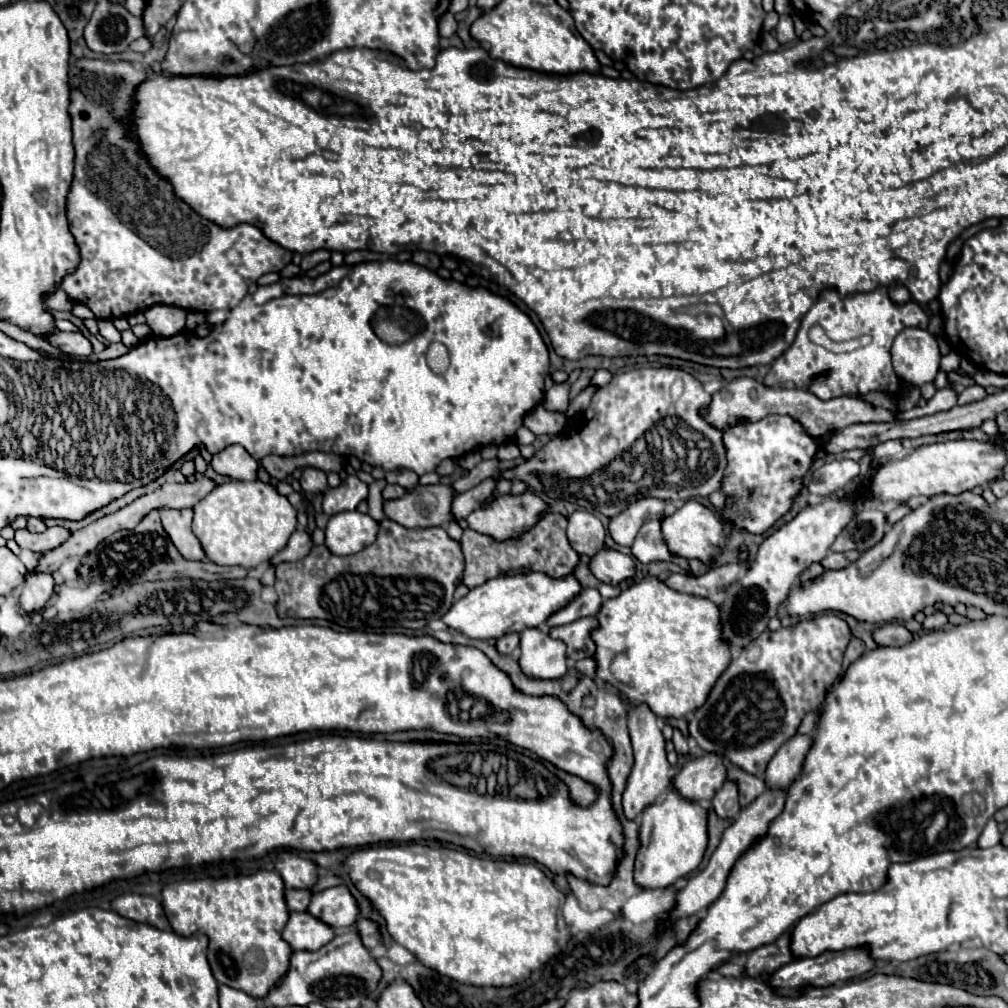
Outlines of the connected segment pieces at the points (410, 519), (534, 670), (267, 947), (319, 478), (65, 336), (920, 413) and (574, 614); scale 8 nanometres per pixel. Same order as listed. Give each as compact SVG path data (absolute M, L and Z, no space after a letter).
M444 484L416 486L414 492L404 494L398 500L386 500L384 514L406 528L442 526L452 520L450 504L452 504L450 486Z
M528 628L520 634L518 664L528 678L558 680L566 674L566 646L552 640L538 628Z
M260 870L252 876L236 876L236 878L206 878L192 882L176 882L162 890L162 906L170 920L170 926L176 934L194 934L202 932L210 940L208 962L214 972L218 984L242 990L254 998L266 998L272 986L278 986L280 978L288 974L288 962L292 956L292 946L282 940L282 930L288 922L288 906L284 902L284 882L280 882L280 874Z
M306 468L300 478L300 486L306 494L324 494L328 490L326 474L316 468Z
M50 332L42 336L46 342L52 346L60 348L64 354L74 354L74 356L88 356L92 352L90 342L80 334L80 332Z
M944 388L944 390L938 390L926 406L912 408L912 410L906 410L906 412L898 412L898 418L902 418L902 420L924 418L924 416L930 416L930 414L936 414L936 412L952 410L956 404L958 404L958 394L952 388Z
M584 588L572 602L568 602L568 606L564 606L564 610L560 610L560 614L552 614L552 618L548 618L546 626L562 626L562 624L570 624L578 618L586 618L586 616L596 616L598 610L602 606L602 596L598 594L596 588Z

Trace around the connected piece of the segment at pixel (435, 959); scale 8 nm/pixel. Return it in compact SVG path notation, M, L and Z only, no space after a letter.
M428 844L368 846L348 856L346 866L356 888L372 900L386 918L390 936L414 952L424 966L472 986L516 986L528 974L542 970L572 938L562 916L566 894L534 864L478 858L464 850L432 848Z

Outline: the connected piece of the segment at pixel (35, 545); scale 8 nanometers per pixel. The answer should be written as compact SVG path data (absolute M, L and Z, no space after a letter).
M62 526L48 528L42 534L32 534L28 530L16 530L16 536L14 536L14 540L16 540L16 544L20 548L32 550L32 552L48 552L48 550L54 550L54 548L62 546L68 538L70 538L70 530L66 530Z

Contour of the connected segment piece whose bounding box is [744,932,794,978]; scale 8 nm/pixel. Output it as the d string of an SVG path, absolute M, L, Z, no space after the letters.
M790 932L782 934L776 942L766 944L746 956L744 970L752 978L760 978L764 974L774 974L788 962L792 962L792 952L790 952Z

